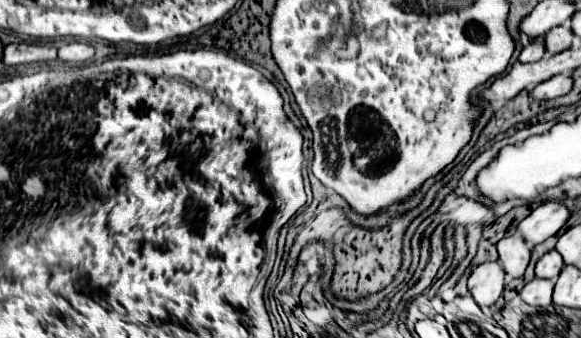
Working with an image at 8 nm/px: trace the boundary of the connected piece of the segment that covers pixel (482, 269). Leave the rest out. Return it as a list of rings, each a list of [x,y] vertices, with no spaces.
[[[481,263],[469,277],[469,291],[479,307],[491,307],[505,287],[505,271],[501,263]]]

